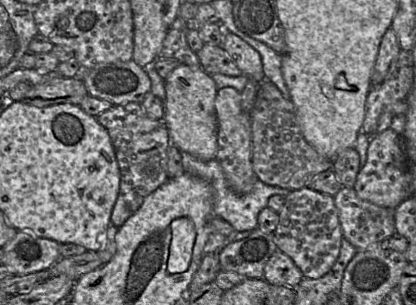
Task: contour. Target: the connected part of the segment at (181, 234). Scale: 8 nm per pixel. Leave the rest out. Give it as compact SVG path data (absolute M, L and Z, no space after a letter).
M188 217L174 219L171 224L171 243L167 262L170 274L185 272L191 260L196 232L194 224Z

